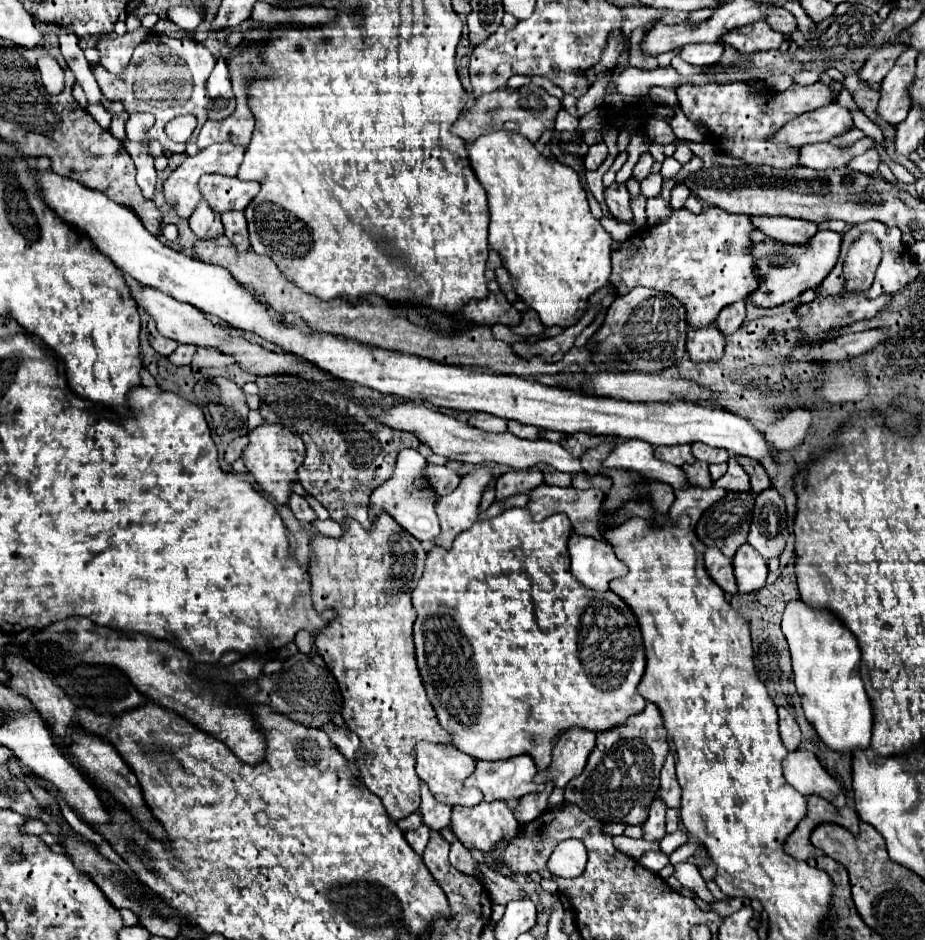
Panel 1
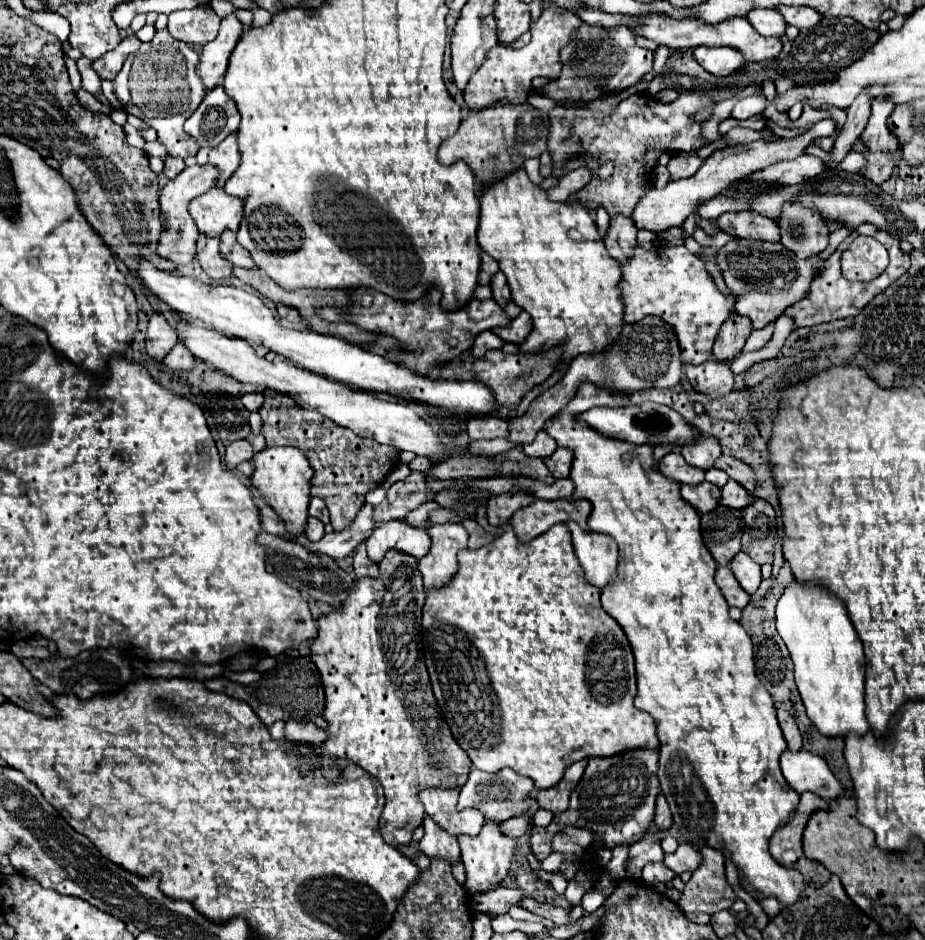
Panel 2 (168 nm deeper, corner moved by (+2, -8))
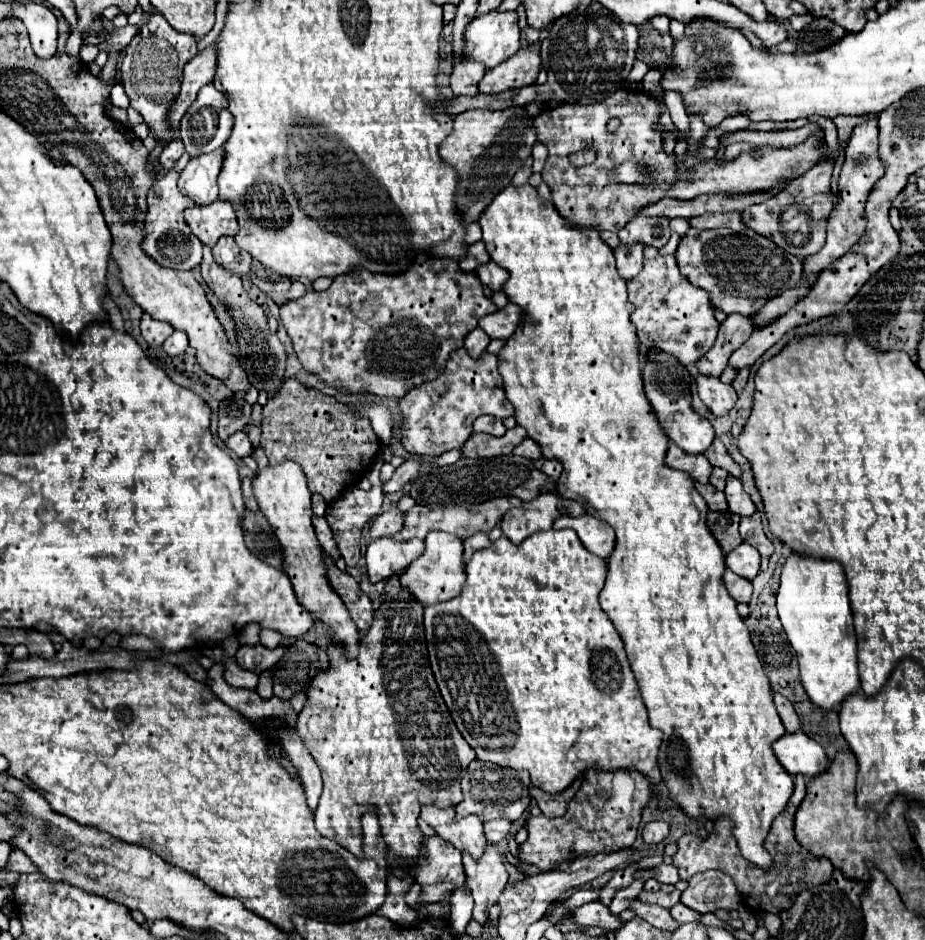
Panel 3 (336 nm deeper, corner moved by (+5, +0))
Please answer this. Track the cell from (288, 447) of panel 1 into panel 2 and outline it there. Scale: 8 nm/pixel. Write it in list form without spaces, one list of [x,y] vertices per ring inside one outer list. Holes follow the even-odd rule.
[[[278,446],[278,448],[266,448],[258,454],[254,454],[252,464],[256,466],[252,474],[252,486],[260,492],[260,496],[266,500],[266,504],[280,514],[286,534],[304,534],[304,526],[308,522],[308,504],[310,504],[310,478],[312,470],[308,464],[308,458],[302,450],[290,448],[290,446]]]

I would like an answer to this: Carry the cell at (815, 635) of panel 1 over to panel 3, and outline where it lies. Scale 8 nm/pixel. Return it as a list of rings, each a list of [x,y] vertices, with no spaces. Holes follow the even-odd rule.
[[[789,554],[777,592],[777,612],[783,630],[797,654],[801,684],[809,700],[823,710],[837,710],[841,702],[859,692],[857,636],[847,596],[843,566],[833,560],[819,560]]]

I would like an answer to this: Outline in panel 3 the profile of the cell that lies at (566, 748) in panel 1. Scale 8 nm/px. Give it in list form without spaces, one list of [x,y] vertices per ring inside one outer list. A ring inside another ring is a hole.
[[[577,778],[569,788],[565,788],[559,794],[547,794],[547,792],[535,788],[535,786],[529,788],[529,794],[531,794],[531,798],[535,798],[537,806],[541,808],[541,812],[545,816],[563,816],[565,810],[567,810],[569,800],[575,796],[575,792],[579,790],[579,786],[581,786],[581,778]]]

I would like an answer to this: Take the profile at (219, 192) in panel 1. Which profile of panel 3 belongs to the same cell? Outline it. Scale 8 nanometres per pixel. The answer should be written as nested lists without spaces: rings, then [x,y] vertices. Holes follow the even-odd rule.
[[[221,198],[207,206],[195,204],[193,208],[187,208],[185,220],[193,234],[209,246],[213,246],[221,236],[235,236],[239,230],[233,204]]]

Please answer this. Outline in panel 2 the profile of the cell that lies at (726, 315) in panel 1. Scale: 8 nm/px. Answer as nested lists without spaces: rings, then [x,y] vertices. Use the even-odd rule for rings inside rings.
[[[732,314],[720,328],[720,334],[714,342],[714,360],[718,362],[728,362],[734,356],[738,356],[752,332],[752,322],[744,316]]]

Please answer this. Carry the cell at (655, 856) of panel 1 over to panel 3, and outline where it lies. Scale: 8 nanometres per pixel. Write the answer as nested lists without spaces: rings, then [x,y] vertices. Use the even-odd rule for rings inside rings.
[[[659,864],[659,866],[651,868],[651,870],[653,870],[653,878],[655,878],[657,882],[675,884],[675,882],[679,880],[679,874],[677,874],[677,870],[675,870],[673,864]]]

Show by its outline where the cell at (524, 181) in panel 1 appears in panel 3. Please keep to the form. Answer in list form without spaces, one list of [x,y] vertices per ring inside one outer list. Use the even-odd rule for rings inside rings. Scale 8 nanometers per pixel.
[[[509,184],[503,192],[499,192],[493,202],[483,210],[479,224],[483,228],[483,242],[487,246],[487,252],[493,262],[497,262],[501,268],[509,272],[509,280],[503,284],[503,292],[507,294],[509,302],[517,304],[523,308],[523,324],[519,324],[519,330],[505,342],[503,350],[499,352],[499,372],[503,376],[505,384],[505,394],[507,400],[515,406],[515,418],[517,424],[523,424],[527,434],[539,442],[543,448],[545,458],[557,458],[563,464],[563,474],[561,482],[557,482],[557,494],[563,498],[571,500],[585,500],[585,510],[593,518],[599,518],[607,524],[617,534],[615,550],[607,562],[607,582],[599,594],[599,604],[607,612],[609,620],[615,624],[619,636],[625,642],[625,650],[631,662],[631,670],[637,678],[641,698],[649,710],[649,724],[653,728],[659,728],[663,732],[663,744],[659,748],[659,770],[661,778],[669,790],[669,798],[689,816],[689,818],[707,818],[707,820],[717,820],[717,818],[729,818],[733,822],[733,836],[737,840],[737,846],[741,850],[741,856],[753,862],[761,870],[771,870],[775,862],[771,860],[771,854],[765,850],[763,842],[765,836],[769,834],[773,818],[777,818],[785,806],[787,800],[793,794],[793,778],[785,772],[785,768],[779,764],[779,760],[773,754],[773,742],[785,734],[785,728],[777,716],[775,704],[773,704],[773,692],[769,688],[769,678],[763,672],[761,660],[755,652],[755,646],[751,642],[751,634],[747,626],[743,624],[741,616],[737,614],[737,602],[727,594],[721,578],[725,572],[725,562],[723,562],[723,552],[719,550],[719,544],[715,538],[711,538],[711,532],[707,530],[705,516],[707,516],[707,504],[699,496],[699,492],[693,486],[693,480],[689,478],[687,472],[679,472],[673,468],[665,466],[665,452],[667,452],[667,442],[669,438],[663,434],[657,416],[651,414],[651,404],[645,398],[643,392],[643,380],[641,376],[640,346],[637,344],[637,334],[635,326],[631,326],[629,314],[635,306],[631,306],[627,298],[627,286],[625,280],[617,274],[615,268],[615,258],[613,250],[601,240],[599,232],[587,226],[573,226],[569,224],[553,204],[545,202],[537,190],[529,184],[523,186],[513,186]]]

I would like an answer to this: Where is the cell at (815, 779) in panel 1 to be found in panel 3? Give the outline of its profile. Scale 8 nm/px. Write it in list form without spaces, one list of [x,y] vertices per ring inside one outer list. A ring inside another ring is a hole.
[[[803,730],[795,734],[785,734],[773,744],[773,752],[781,766],[791,774],[803,774],[807,780],[817,778],[819,774],[827,772],[829,760],[825,756],[825,750],[809,738]]]

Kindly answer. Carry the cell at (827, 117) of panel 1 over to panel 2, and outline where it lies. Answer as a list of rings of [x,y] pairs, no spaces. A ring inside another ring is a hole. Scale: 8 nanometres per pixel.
[[[820,120],[820,122],[814,124],[812,130],[804,132],[796,138],[786,138],[786,140],[778,140],[778,142],[770,142],[770,144],[766,144],[764,140],[756,140],[756,142],[750,142],[746,146],[730,146],[730,148],[724,148],[724,150],[716,150],[710,158],[706,158],[706,162],[702,164],[702,168],[698,170],[696,176],[686,178],[686,180],[674,180],[662,190],[658,190],[658,188],[650,190],[638,202],[638,206],[632,214],[632,220],[634,220],[636,228],[650,230],[654,234],[664,232],[664,230],[674,228],[674,226],[682,226],[686,216],[694,214],[700,202],[712,198],[714,194],[720,194],[720,190],[726,190],[726,186],[730,186],[732,182],[742,180],[742,178],[750,176],[752,172],[762,170],[770,164],[776,164],[776,162],[782,162],[782,160],[792,160],[792,158],[800,156],[804,152],[804,148],[814,142],[814,138],[832,136],[832,134],[834,134],[834,120]]]

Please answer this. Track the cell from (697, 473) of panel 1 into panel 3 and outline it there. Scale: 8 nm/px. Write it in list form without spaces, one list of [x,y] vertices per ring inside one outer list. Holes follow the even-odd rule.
[[[695,482],[695,488],[697,488],[697,490],[701,492],[701,496],[705,498],[705,502],[707,502],[707,506],[709,506],[709,510],[725,510],[725,508],[727,508],[725,494],[723,494],[723,492],[719,492],[719,490],[715,490],[711,484],[703,486],[703,484]]]

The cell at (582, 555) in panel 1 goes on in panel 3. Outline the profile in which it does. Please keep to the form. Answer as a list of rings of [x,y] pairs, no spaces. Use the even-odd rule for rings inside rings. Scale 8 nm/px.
[[[581,514],[575,518],[573,516],[561,516],[555,520],[553,528],[573,528],[577,532],[579,540],[583,542],[583,546],[591,554],[595,554],[603,560],[607,560],[611,556],[611,552],[615,550],[613,528],[603,520],[591,518],[589,514]]]

